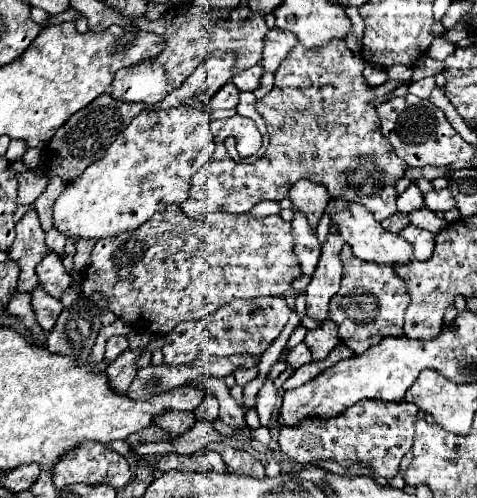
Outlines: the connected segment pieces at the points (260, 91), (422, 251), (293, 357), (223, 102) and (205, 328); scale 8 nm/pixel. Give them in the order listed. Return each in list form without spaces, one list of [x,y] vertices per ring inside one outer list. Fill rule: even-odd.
[[[264,72],[261,77],[259,88],[255,90],[254,94],[257,99],[263,98],[274,86],[274,73]]]
[[[407,226],[399,232],[407,242],[413,244],[415,248],[415,260],[419,262],[425,262],[433,256],[433,250],[435,250],[435,234],[429,232],[429,230],[423,230],[423,228],[417,228],[417,226]]]
[[[301,342],[301,344],[297,344],[293,350],[289,350],[289,354],[287,354],[287,362],[291,364],[291,366],[295,366],[295,368],[299,368],[299,366],[303,366],[303,364],[309,364],[313,360],[313,356],[311,356],[311,350],[307,348],[307,344],[305,342]]]
[[[227,82],[217,94],[211,96],[211,102],[207,104],[209,108],[237,108],[239,104],[239,88],[235,88],[233,82]]]
[[[283,296],[261,298],[261,300],[235,300],[225,308],[197,320],[177,324],[173,332],[165,336],[163,356],[165,364],[185,364],[193,362],[203,354],[211,356],[229,356],[229,354],[257,354],[261,356],[269,344],[281,334],[285,324],[289,322],[291,308],[287,306]]]

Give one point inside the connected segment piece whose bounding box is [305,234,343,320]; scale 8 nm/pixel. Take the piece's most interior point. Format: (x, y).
(324, 283)

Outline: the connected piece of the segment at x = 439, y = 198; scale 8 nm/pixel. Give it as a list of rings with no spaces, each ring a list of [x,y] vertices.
[[[433,190],[425,196],[425,206],[433,212],[447,212],[451,208],[455,208],[455,200],[453,196],[449,196],[449,190]]]

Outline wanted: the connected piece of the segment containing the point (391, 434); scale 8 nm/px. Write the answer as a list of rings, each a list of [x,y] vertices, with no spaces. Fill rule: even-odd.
[[[361,400],[333,418],[307,416],[297,426],[281,426],[277,442],[281,452],[285,452],[291,460],[295,460],[301,466],[333,460],[343,468],[361,464],[369,466],[375,476],[393,478],[399,472],[401,458],[411,450],[417,420],[419,408],[405,400]]]

